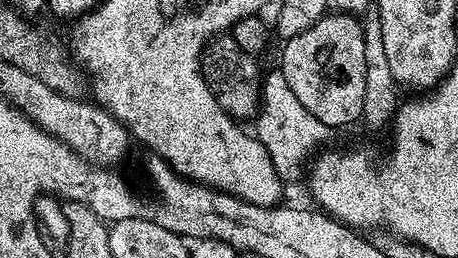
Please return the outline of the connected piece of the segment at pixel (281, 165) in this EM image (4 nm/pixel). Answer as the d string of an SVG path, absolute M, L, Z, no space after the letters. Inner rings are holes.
M277 68L264 75L261 109L257 111L255 125L255 137L263 144L263 148L267 148L267 156L271 156L271 164L275 164L275 172L283 180L297 178L300 174L302 177L311 156L316 155L328 143L325 141L331 134L330 126L323 124L323 120L315 120L315 116L311 116L311 112L299 104L295 92L291 92L287 80Z

